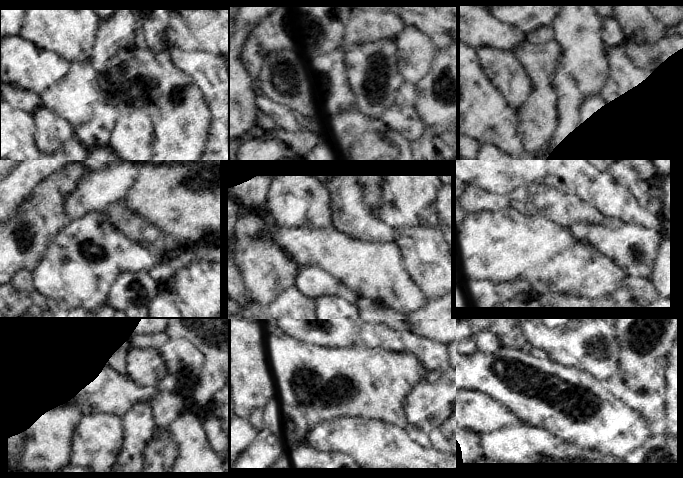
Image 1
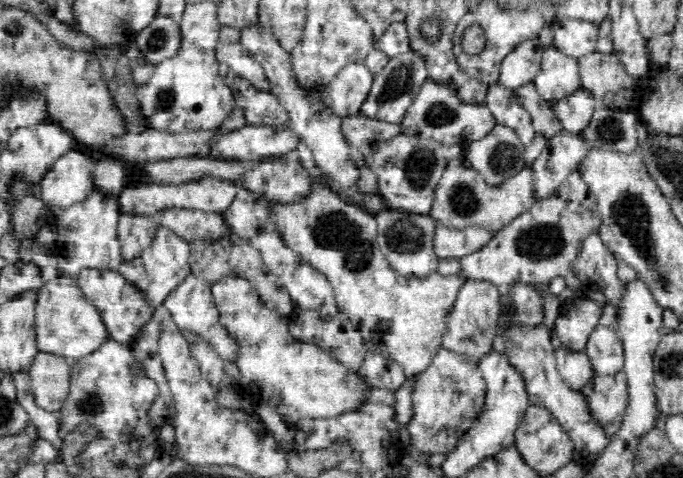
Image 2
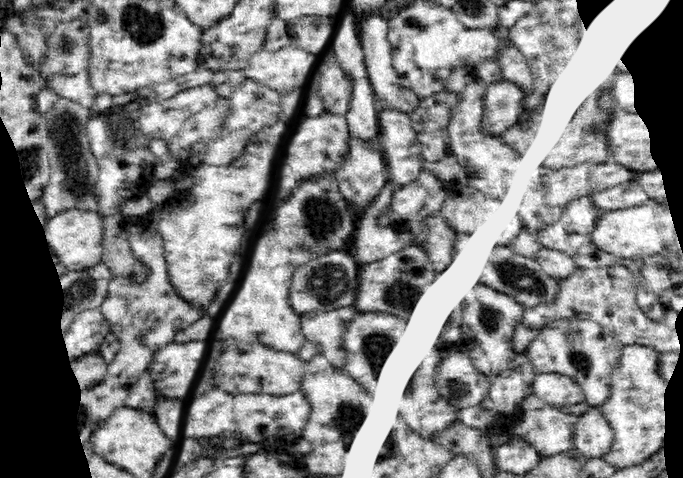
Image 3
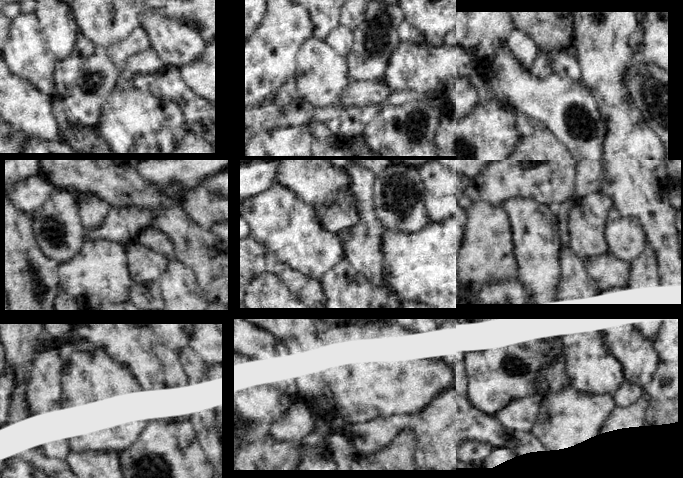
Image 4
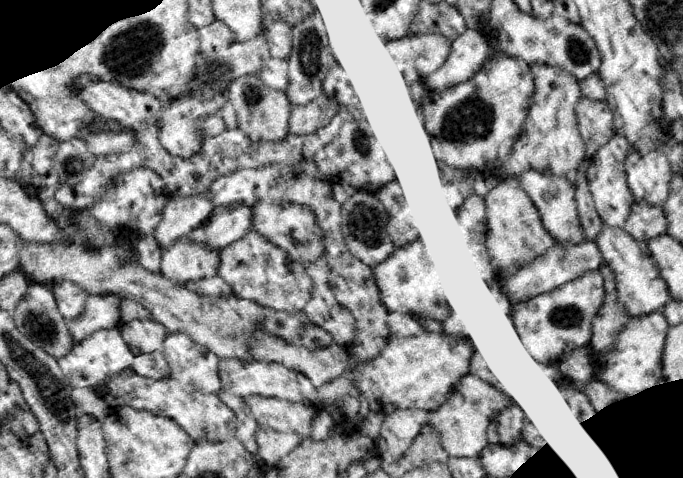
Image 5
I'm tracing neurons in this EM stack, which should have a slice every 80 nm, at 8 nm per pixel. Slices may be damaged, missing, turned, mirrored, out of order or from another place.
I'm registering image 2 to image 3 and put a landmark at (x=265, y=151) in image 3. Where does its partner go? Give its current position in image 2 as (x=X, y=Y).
(x=238, y=308)

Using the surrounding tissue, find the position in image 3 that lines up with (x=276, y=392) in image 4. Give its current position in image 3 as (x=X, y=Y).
(x=205, y=149)

